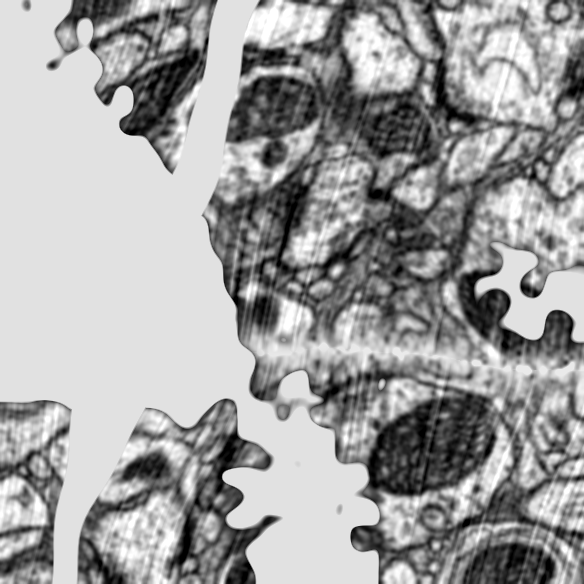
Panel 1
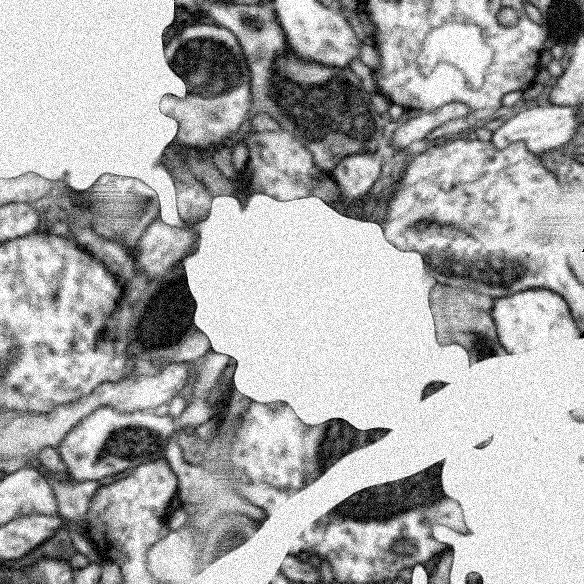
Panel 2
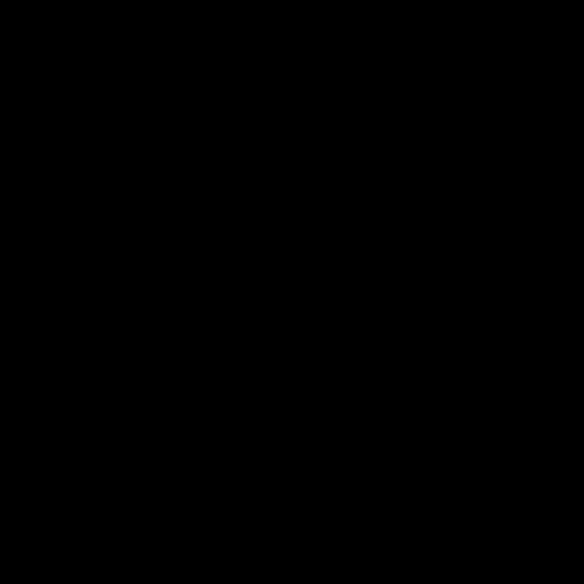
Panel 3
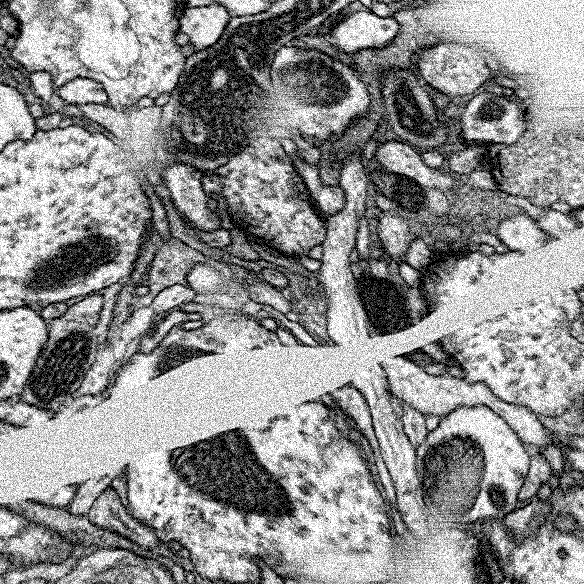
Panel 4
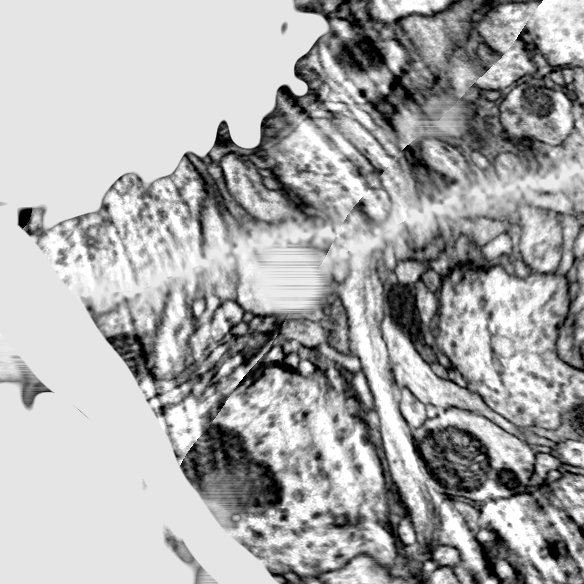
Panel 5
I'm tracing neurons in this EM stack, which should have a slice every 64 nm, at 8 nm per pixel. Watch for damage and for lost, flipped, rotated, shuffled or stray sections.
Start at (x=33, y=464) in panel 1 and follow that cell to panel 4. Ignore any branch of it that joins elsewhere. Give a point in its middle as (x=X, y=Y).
(x=538, y=470)

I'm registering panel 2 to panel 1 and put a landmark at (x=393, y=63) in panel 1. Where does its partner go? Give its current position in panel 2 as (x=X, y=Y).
(x=324, y=41)

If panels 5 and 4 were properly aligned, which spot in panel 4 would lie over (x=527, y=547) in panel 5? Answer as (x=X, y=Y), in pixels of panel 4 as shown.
(x=508, y=572)

